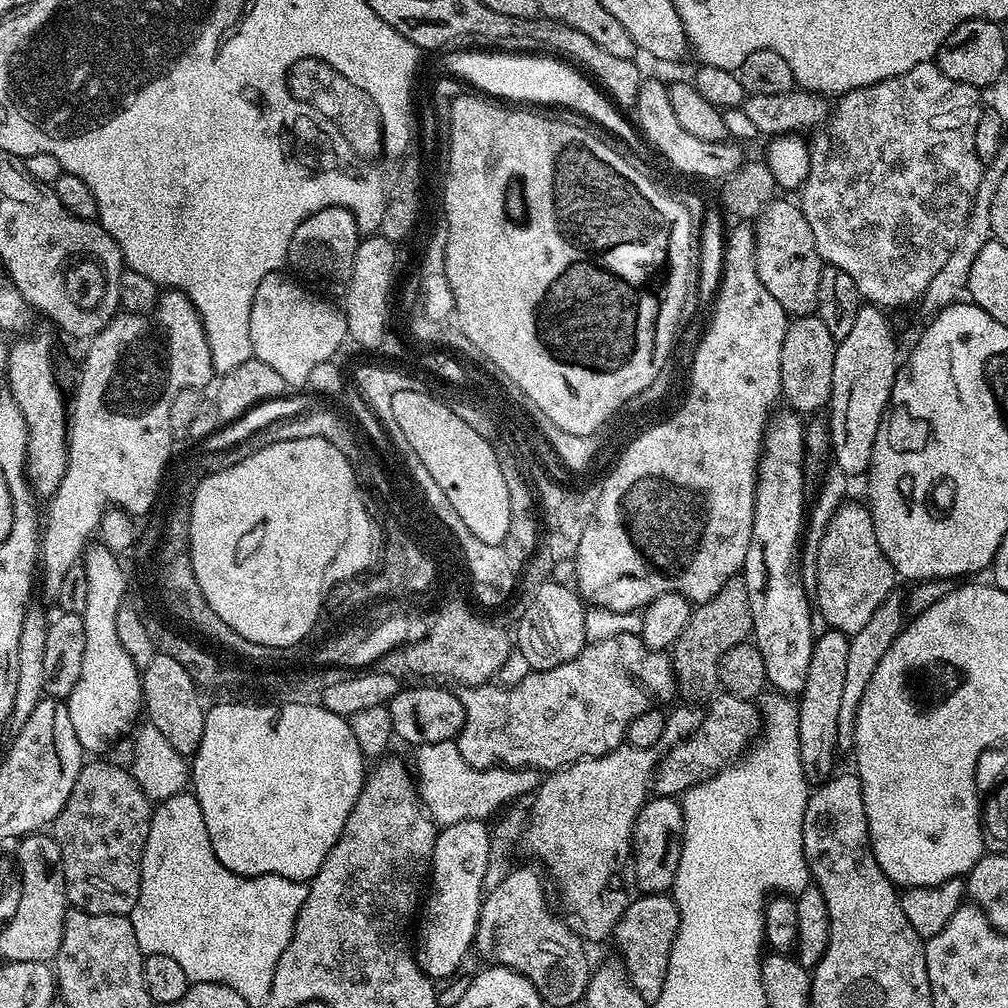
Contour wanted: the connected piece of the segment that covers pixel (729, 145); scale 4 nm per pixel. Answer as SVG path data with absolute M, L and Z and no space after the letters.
M645 79L638 90L638 98L634 109L634 120L645 140L655 151L664 149L680 168L691 172L704 172L705 175L715 175L720 172L738 171L745 163L746 156L740 153L741 145L736 142L702 142L694 138L694 134L686 134L682 126L678 126L678 117L670 107L668 84L660 80Z

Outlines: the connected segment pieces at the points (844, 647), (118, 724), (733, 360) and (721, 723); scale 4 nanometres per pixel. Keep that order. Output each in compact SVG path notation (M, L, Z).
M824 630L812 642L810 670L806 670L806 686L798 693L798 746L802 754L802 770L809 785L819 786L833 775L838 753L838 710L842 710L842 689L846 679L846 661L850 655L850 639L842 632Z
M99 542L85 549L86 608L81 613L85 627L85 653L78 683L67 698L70 722L79 744L88 754L102 754L129 729L135 727L137 714L143 705L143 683L140 670L122 647L115 621L118 610L125 605L126 576L118 562L117 553Z
M744 222L735 226L737 228L726 236L720 299L715 301L717 308L711 309L703 332L704 345L697 356L691 400L672 423L635 439L634 452L627 452L626 490L622 490L622 486L610 486L609 476L603 477L592 521L586 526L586 534L582 534L582 542L578 542L574 557L575 587L589 605L597 608L635 612L654 602L658 594L667 592L682 594L693 605L698 605L714 598L730 578L741 575L746 562L750 530L754 530L756 465L764 449L764 432L774 412L772 403L782 396L782 342L790 317L758 278L755 231Z
M721 691L712 697L704 712L704 721L694 734L684 737L673 748L661 755L652 774L651 791L657 796L683 797L694 785L708 780L730 764L735 764L759 737L762 717L759 707L751 700L734 698L734 694Z

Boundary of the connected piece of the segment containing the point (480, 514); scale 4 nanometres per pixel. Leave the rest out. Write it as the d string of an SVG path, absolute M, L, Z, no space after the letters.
M398 390L390 402L390 410L406 442L410 442L410 450L430 470L430 478L438 482L454 514L462 518L462 526L482 542L503 544L506 530L510 530L510 494L490 442L430 394Z

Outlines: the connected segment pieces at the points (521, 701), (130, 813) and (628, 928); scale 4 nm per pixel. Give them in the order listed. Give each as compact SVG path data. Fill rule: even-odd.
M618 634L614 638L606 638L597 644L588 644L574 659L562 666L554 666L554 670L531 671L528 673L528 676L511 686L501 686L496 682L479 684L473 688L464 686L459 689L458 695L464 707L464 728L454 742L458 746L462 758L466 758L466 762L470 766L482 769L497 766L505 768L535 768L541 773L547 774L555 772L557 768L564 768L568 764L584 760L588 756L603 756L604 753L617 748L619 744L625 743L630 722L634 722L634 718L638 718L638 714L649 712L650 709L657 706L664 706L664 703L671 696L675 697L677 695L677 690L676 675L672 673L672 661L664 652L652 651L651 648L646 647L640 641L639 636L634 634Z
M92 758L85 763L78 774L78 782L74 782L74 790L70 790L70 798L66 798L66 806L62 806L58 818L50 825L50 835L58 842L58 850L62 854L64 885L69 905L90 914L128 916L138 902L142 854L150 834L154 804L127 767L119 768L102 759L104 758Z
M658 892L640 894L629 903L614 933L619 959L628 970L628 982L650 1006L655 1005L658 994L666 982L670 950L678 934L678 906L671 895Z

